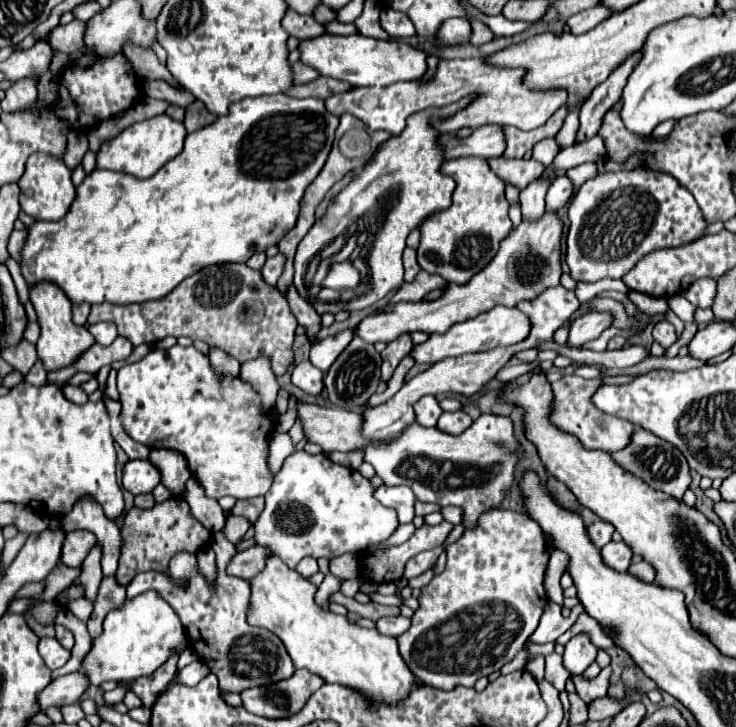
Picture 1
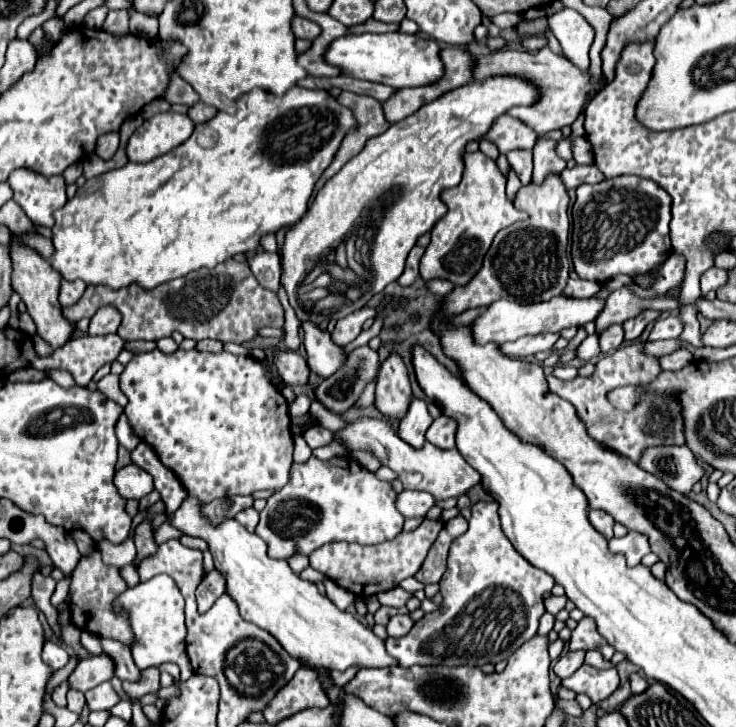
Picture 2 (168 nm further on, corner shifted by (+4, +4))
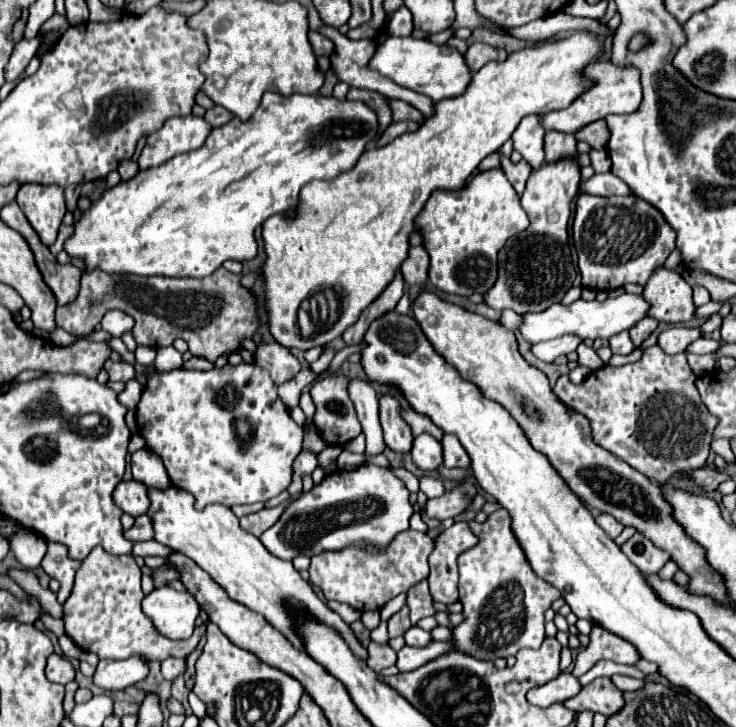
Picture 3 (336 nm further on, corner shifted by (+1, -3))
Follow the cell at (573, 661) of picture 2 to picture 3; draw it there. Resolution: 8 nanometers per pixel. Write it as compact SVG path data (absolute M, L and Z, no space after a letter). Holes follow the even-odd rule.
M563 671L563 673L559 673L559 677L551 679L549 683L545 683L537 689L531 689L527 693L527 701L531 705L545 709L545 707L551 707L555 703L563 703L563 701L575 697L579 691L581 691L579 681L569 671Z

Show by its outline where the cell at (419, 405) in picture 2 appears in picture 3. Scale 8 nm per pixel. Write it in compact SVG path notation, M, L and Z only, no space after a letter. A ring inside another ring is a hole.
M419 435L413 441L411 457L417 469L421 469L423 473L431 473L443 465L443 447L431 435Z

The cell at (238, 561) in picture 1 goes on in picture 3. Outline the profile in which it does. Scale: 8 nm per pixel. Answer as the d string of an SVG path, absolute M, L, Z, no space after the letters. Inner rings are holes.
M95 547L83 561L81 567L75 575L75 587L69 595L69 599L63 603L63 623L65 623L65 633L81 647L83 651L95 653L99 659L127 659L133 653L145 655L149 661L163 661L167 657L181 657L185 659L191 655L201 641L201 635L205 633L205 625L197 627L195 633L185 639L185 641L171 641L163 637L155 627L153 621L143 613L141 601L143 601L143 591L141 591L141 569L135 563L131 555L109 555L101 547Z

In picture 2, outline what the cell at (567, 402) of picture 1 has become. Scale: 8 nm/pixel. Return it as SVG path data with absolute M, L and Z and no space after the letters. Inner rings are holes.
M638 342L638 344L622 346L608 356L602 356L600 362L596 364L594 374L588 378L576 376L574 380L564 382L554 376L548 376L548 384L554 394L568 400L576 408L578 418L586 426L586 432L596 442L606 444L608 448L630 458L632 462L638 462L638 458L646 446L684 444L682 420L678 420L678 402L674 400L674 396L654 394L654 396L644 396L642 404L638 404L634 410L620 412L608 404L606 392L610 392L612 388L622 386L622 384L648 384L650 380L654 380L654 376L658 376L658 372L660 372L658 358L646 356L642 352L642 344Z

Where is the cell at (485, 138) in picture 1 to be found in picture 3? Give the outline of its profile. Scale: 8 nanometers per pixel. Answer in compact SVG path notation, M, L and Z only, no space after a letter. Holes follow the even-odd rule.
M527 115L517 131L513 133L513 145L515 151L523 155L523 159L533 167L541 167L545 161L545 149L543 149L543 135L545 129L541 125L541 115Z

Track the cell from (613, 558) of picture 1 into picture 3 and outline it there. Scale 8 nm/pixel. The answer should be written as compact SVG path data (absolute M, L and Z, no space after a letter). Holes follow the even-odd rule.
M635 533L627 543L621 545L621 551L629 557L629 561L643 573L657 573L667 561L671 561L669 553L655 547L645 535Z

